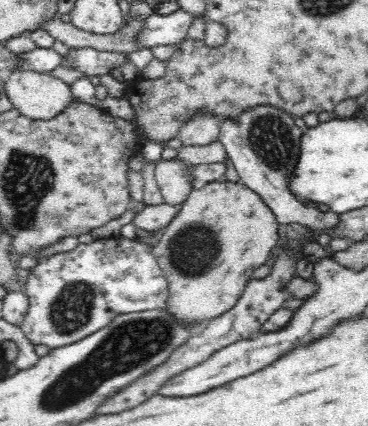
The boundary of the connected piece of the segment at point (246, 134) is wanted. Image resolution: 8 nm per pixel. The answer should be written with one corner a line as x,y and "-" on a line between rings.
273,105
254,106
246,109
237,117
227,118
222,121
218,134
218,140
226,148
229,159
240,177
240,183
262,198
262,202
272,210
272,213
276,216
276,222
280,226
285,226
289,223
300,223
300,225
305,225
310,229
324,232
339,226
340,214
329,213
327,210
322,210
318,207
306,207
289,191
290,173
296,167
301,151
301,135
304,132
295,123
297,117

